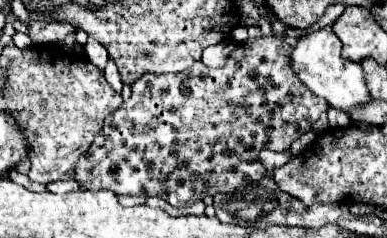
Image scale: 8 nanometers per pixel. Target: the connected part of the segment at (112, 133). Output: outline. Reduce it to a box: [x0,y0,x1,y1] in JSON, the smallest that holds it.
[75,34,329,208]

